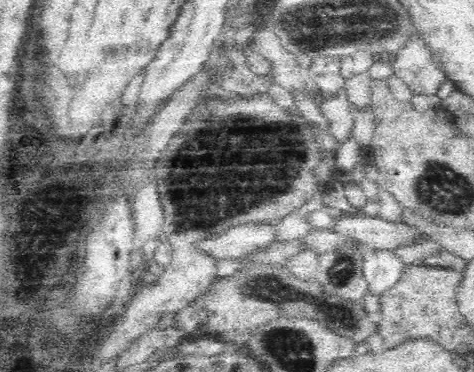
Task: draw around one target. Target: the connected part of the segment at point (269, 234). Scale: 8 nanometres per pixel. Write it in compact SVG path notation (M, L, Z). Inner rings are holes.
M250 222L231 227L218 239L206 241L202 247L218 259L238 257L252 253L278 241L276 226L272 222Z

